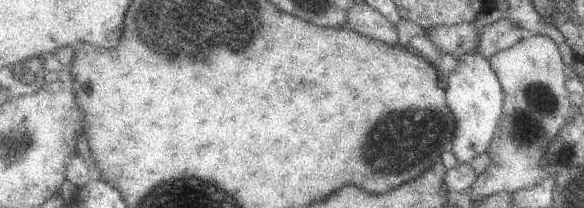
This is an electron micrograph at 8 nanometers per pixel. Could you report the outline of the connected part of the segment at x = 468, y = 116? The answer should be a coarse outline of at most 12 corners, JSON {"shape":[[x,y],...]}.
{"shape":[[477,51],[445,73],[452,152],[471,164],[498,132],[504,89]]}

